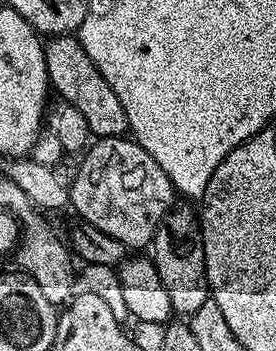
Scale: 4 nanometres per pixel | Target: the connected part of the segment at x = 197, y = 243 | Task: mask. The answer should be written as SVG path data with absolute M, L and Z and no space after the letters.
M182 205L176 206L167 216L162 227L155 232L153 240L153 262L165 289L169 289L169 301L173 301L176 316L190 317L205 305L209 298L207 270L205 269L205 249L199 229L196 212Z

